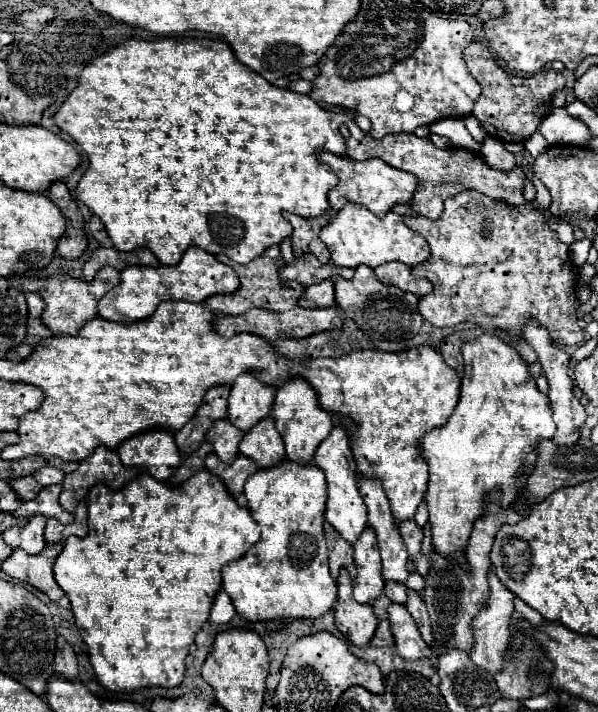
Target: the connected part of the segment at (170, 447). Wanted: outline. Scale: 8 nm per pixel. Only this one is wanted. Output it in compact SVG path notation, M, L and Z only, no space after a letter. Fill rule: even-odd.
M163 428L125 440L125 444L117 448L117 454L123 466L141 468L159 482L167 482L181 466L181 454L173 434Z

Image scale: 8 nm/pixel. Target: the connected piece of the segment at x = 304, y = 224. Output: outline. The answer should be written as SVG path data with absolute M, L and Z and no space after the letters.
M289 212L283 214L285 220L293 226L293 234L291 234L291 242L293 242L293 254L299 258L301 254L313 254L319 258L321 264L329 264L329 250L327 246L319 240L319 232L325 224L329 224L331 216L323 214L321 218L301 218L301 216L293 216Z

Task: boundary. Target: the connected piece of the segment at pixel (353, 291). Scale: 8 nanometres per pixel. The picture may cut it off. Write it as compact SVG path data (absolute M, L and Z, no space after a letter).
M357 266L355 278L333 278L335 286L335 302L345 312L347 318L357 322L357 326L373 340L389 340L389 342L403 342L419 334L423 318L417 312L419 298L415 294L397 290L395 286L385 286L377 282L373 270L369 266Z

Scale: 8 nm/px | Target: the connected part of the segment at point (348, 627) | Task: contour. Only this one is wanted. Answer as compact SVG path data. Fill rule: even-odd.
M343 568L337 580L339 588L339 598L335 604L335 626L337 630L357 648L367 648L375 628L377 628L377 618L371 606L361 606L353 598L353 582Z

